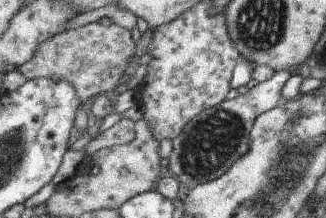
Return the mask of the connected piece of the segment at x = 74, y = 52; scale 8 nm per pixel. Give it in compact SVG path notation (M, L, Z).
M97 21L51 37L48 41L45 41L43 46L37 49L36 55L29 62L26 62L20 71L28 81L38 78L60 77L68 78L70 82L73 82L82 100L82 105L80 105L80 109L76 113L77 132L80 129L87 128L88 121L82 121L82 113L86 113L84 105L88 105L88 99L95 99L101 94L116 89L122 83L126 74L131 73L134 69L136 62L132 59L136 57L136 51L138 51L138 45L132 31L112 22L102 23Z

